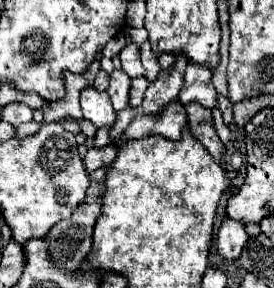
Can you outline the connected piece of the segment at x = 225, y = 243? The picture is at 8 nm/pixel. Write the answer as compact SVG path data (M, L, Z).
M226 217L218 229L218 253L224 259L238 259L248 239L250 235L246 231L246 223Z

